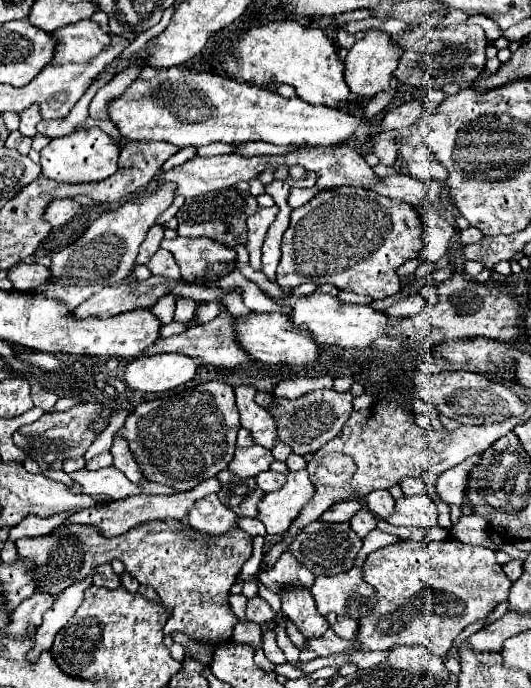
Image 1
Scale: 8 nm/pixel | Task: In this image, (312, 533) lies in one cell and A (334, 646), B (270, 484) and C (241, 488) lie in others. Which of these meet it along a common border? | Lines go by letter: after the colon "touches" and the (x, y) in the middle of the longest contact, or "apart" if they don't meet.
A: apart
B: apart
C: apart

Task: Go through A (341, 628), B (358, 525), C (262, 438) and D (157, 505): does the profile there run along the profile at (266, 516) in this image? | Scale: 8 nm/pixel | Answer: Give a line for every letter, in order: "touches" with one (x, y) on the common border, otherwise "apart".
A: apart
B: apart
C: apart
D: apart

